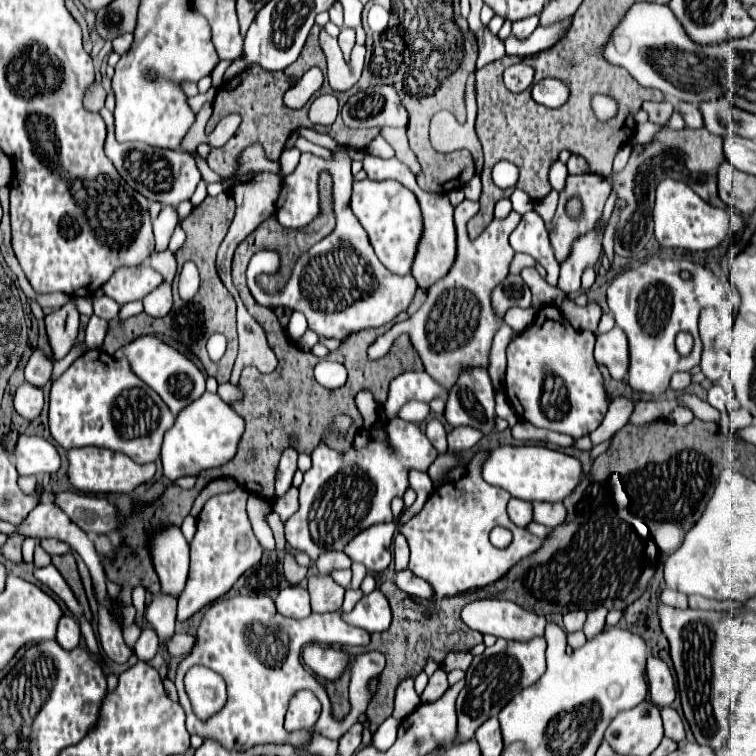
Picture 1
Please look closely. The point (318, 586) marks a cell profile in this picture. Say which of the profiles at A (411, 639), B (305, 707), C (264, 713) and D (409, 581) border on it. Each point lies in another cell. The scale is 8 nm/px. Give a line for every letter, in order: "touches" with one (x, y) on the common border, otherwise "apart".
A: apart
B: apart
C: touches (325, 612)
D: apart

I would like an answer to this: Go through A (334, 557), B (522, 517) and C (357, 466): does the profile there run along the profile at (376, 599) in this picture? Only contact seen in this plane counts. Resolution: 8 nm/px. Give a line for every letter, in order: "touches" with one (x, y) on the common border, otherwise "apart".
A: apart
B: apart
C: apart

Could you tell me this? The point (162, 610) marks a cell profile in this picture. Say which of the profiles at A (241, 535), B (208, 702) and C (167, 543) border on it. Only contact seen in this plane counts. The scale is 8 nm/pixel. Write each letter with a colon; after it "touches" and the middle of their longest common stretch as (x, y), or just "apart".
A: touches (176, 609)
B: apart
C: touches (168, 596)

